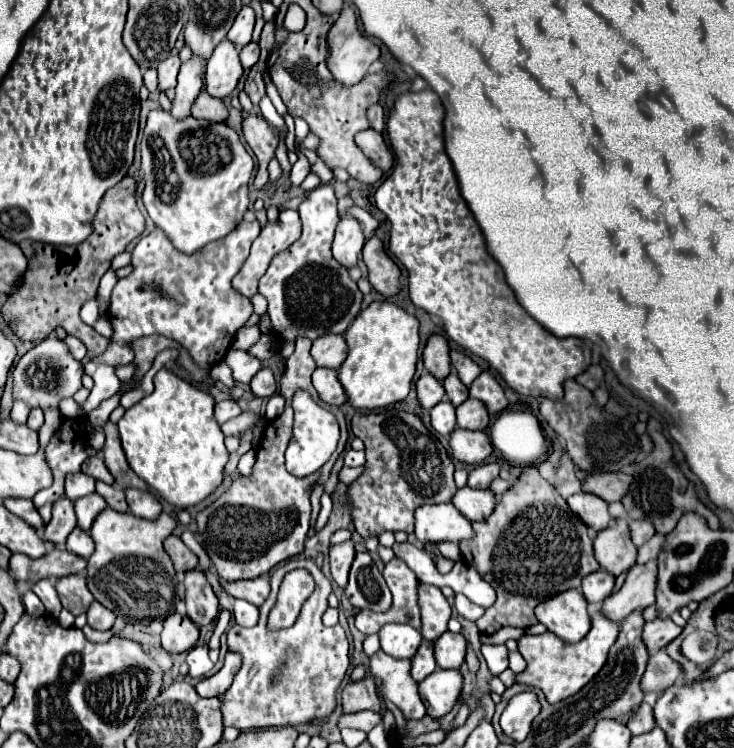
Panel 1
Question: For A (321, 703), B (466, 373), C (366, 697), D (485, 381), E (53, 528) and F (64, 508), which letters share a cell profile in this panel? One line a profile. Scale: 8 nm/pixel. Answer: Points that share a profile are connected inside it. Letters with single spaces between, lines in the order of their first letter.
A
B
C
D
E F

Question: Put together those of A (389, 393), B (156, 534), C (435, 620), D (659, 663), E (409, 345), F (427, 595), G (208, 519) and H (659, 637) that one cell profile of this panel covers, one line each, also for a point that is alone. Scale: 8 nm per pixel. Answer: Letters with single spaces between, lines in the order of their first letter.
A E
B
C F
D
G
H

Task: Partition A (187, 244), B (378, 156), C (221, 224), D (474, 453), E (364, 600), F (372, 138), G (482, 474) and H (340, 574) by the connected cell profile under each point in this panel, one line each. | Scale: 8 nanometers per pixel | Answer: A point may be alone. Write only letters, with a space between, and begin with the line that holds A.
A C
B F
D
E
G
H

